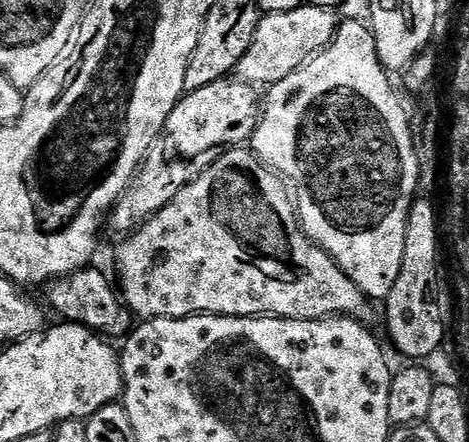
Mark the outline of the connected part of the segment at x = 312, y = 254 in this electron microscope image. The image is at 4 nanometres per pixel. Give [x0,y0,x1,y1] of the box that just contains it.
[115,147,372,322]

